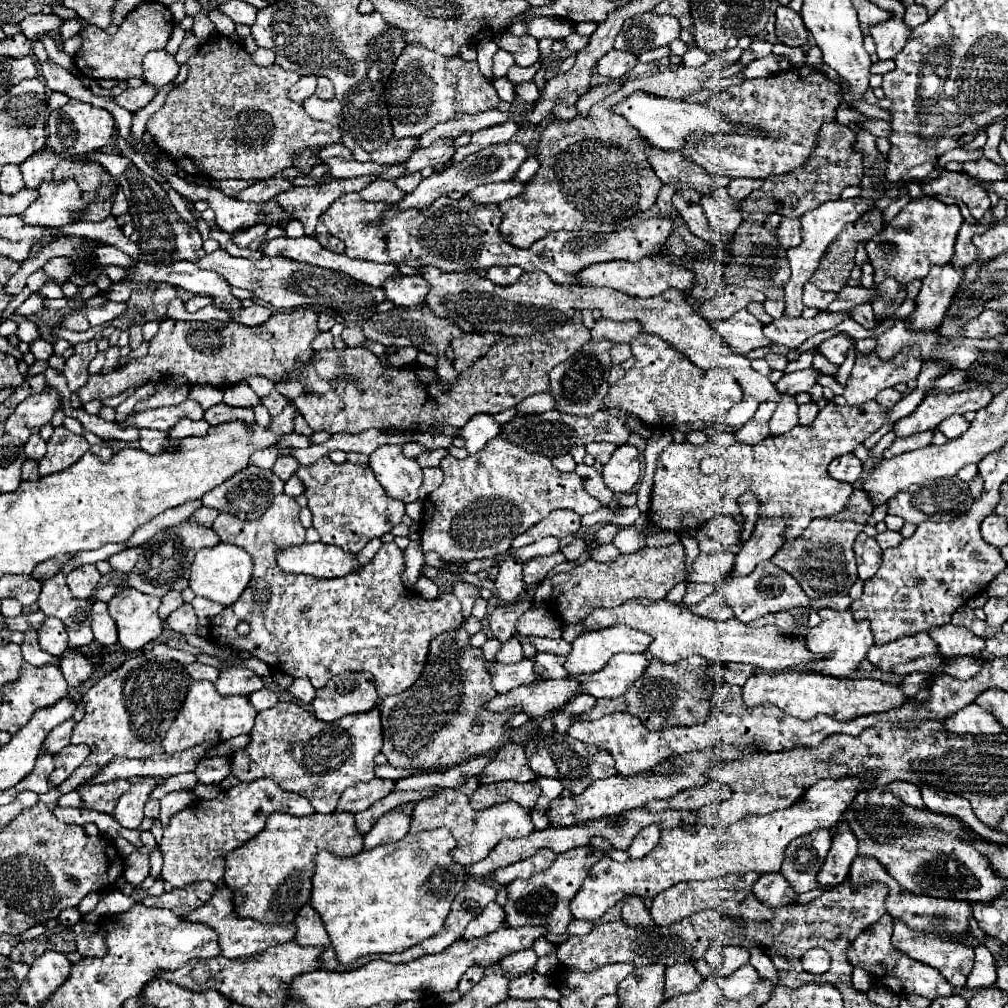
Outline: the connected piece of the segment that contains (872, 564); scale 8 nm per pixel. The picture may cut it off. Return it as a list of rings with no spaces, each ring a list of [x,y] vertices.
[[[860,533],[856,537],[856,543],[854,543],[854,553],[856,553],[856,563],[858,563],[858,577],[862,581],[874,577],[874,573],[878,571],[880,567],[880,557],[882,557],[882,549],[878,547],[876,539]]]

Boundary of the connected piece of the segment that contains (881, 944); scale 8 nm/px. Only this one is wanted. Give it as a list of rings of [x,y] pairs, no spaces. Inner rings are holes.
[[[884,915],[878,923],[874,923],[870,929],[862,931],[854,943],[852,943],[852,949],[848,951],[848,959],[852,965],[858,965],[862,969],[866,969],[868,973],[872,973],[876,977],[876,981],[886,987],[886,989],[892,989],[900,995],[908,995],[908,993],[916,993],[916,995],[922,995],[922,997],[928,997],[928,999],[934,999],[934,997],[950,997],[954,995],[954,987],[932,967],[924,965],[924,963],[918,963],[916,959],[910,959],[908,955],[896,951],[890,943],[890,935],[892,935],[892,917],[890,915]]]

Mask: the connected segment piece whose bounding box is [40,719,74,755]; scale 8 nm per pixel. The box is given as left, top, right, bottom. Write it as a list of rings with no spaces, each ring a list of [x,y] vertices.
[[[72,719],[70,721],[64,721],[58,727],[54,727],[50,731],[50,735],[46,737],[40,753],[52,753],[54,755],[54,753],[62,751],[66,745],[70,745],[70,733],[72,733],[72,729],[74,729],[74,721]]]

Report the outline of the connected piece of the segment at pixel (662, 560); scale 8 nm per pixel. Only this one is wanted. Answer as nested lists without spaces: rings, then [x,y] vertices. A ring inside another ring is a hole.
[[[680,541],[662,549],[644,547],[636,553],[620,555],[612,563],[600,563],[588,559],[586,563],[578,565],[572,571],[552,575],[552,599],[548,605],[564,621],[576,623],[578,619],[584,619],[586,613],[590,613],[594,607],[600,605],[616,607],[622,605],[622,601],[636,597],[646,597],[652,601],[662,599],[676,583],[684,581],[684,573],[686,573],[686,557]]]

